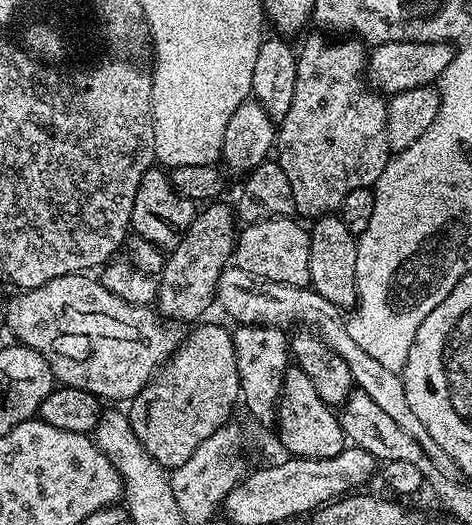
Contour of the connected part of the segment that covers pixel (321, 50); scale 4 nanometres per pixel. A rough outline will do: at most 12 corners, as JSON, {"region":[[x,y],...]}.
{"region":[[304,36],[275,161],[296,214],[334,214],[389,163],[357,37]]}

